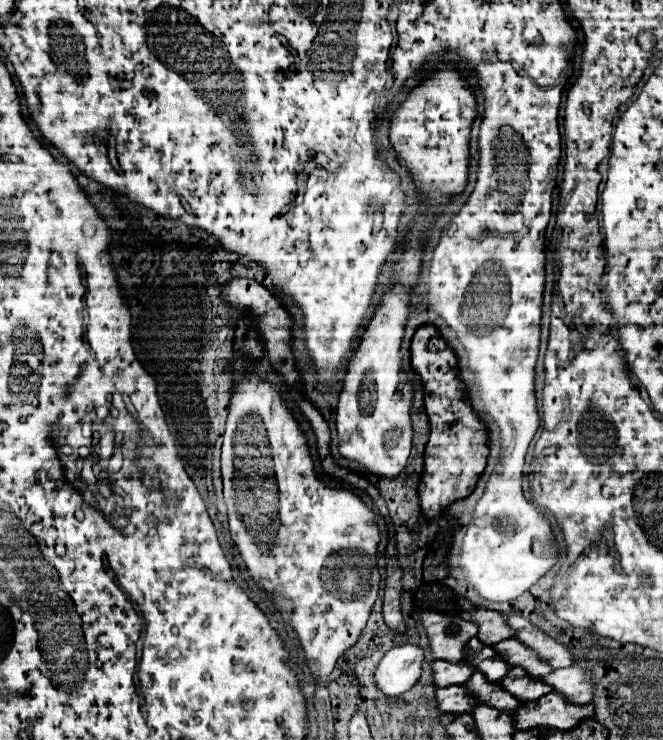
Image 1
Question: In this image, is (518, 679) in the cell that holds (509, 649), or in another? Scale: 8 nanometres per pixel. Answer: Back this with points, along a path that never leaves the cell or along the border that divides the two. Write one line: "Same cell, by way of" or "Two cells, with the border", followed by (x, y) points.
Two cells, with the border (512, 667), (521, 667), (523, 670), (526, 670), (531, 676), (542, 677)

